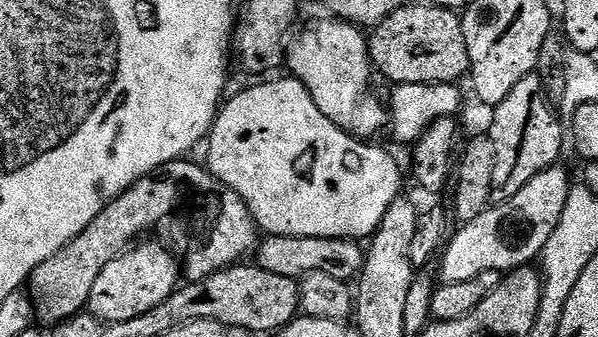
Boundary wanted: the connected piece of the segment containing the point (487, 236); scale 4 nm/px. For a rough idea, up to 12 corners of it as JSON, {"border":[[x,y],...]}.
{"border":[[548,167],[462,223],[442,281],[510,272],[542,255],[573,180]]}

